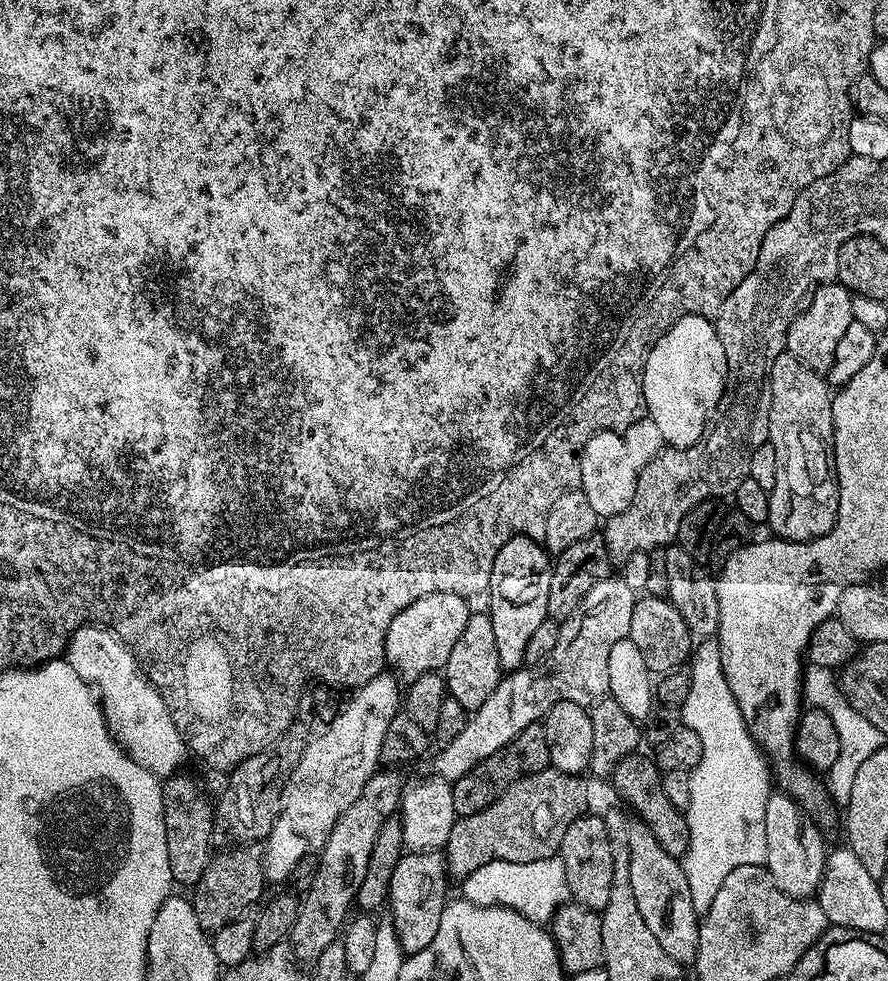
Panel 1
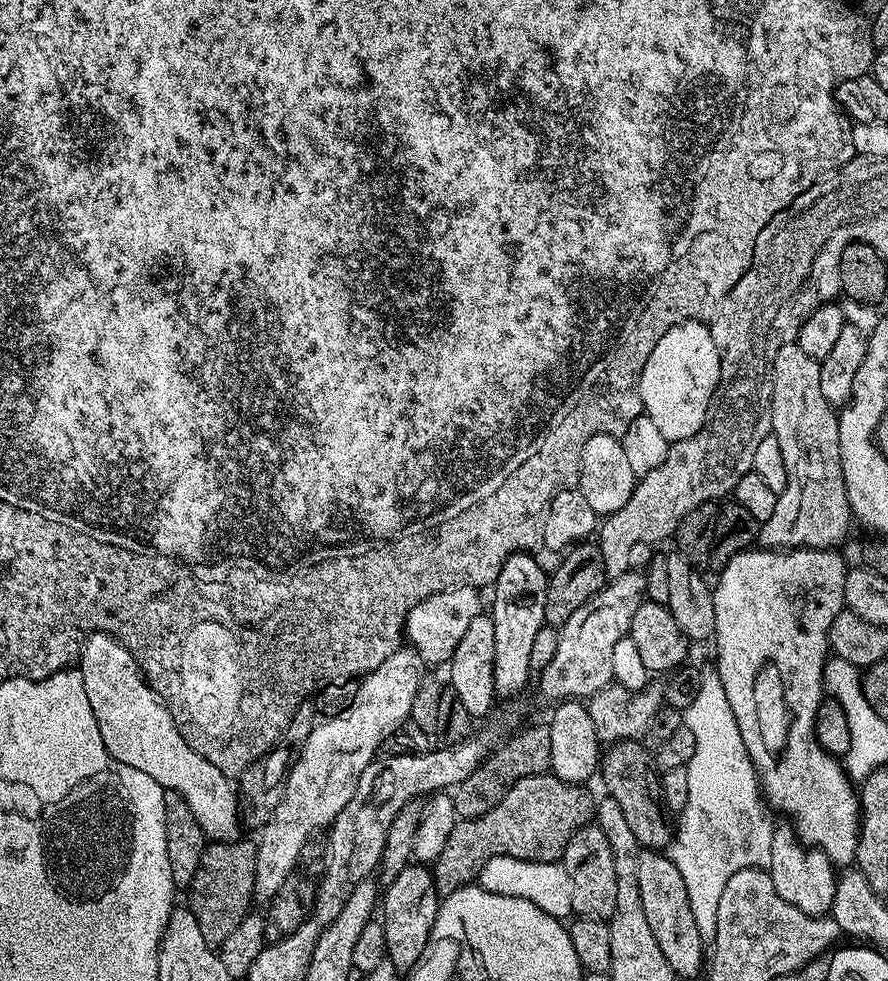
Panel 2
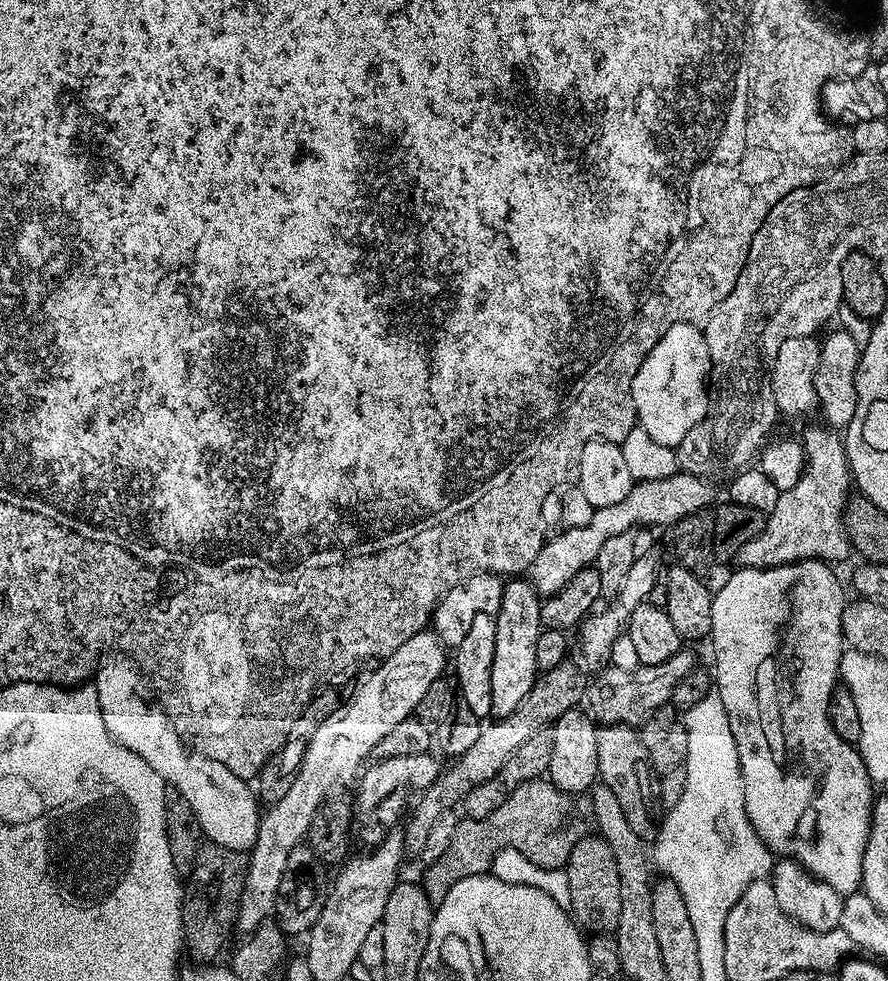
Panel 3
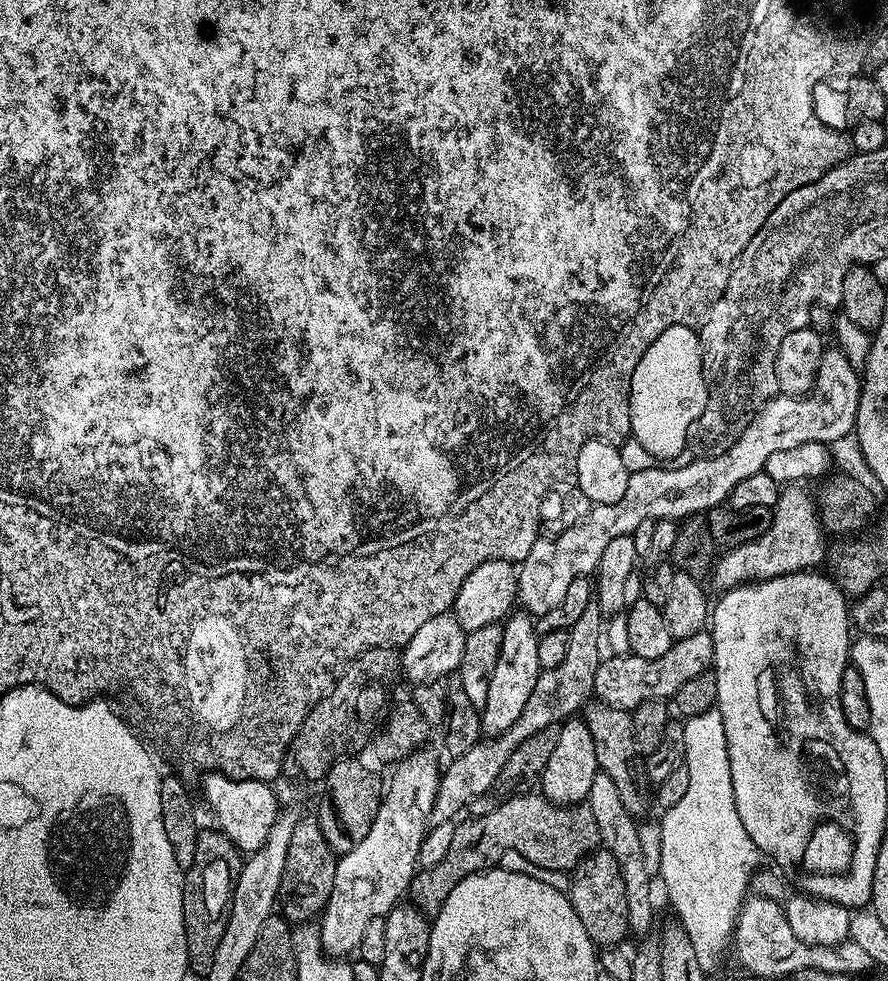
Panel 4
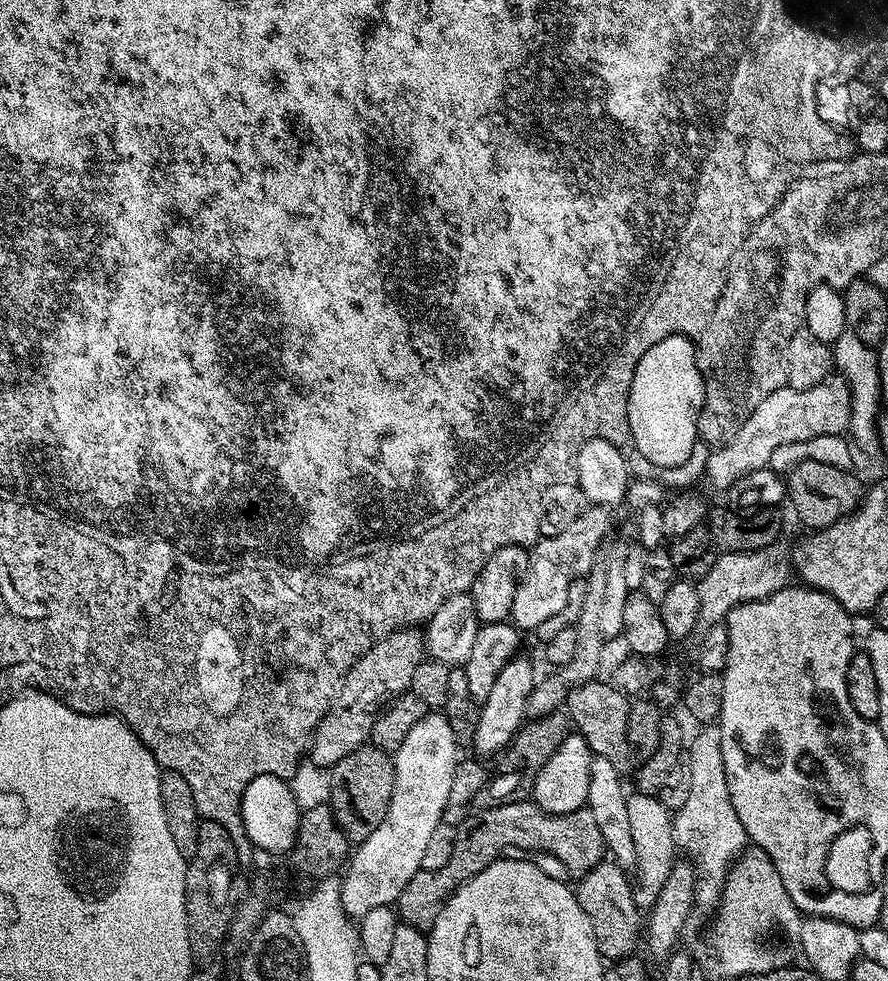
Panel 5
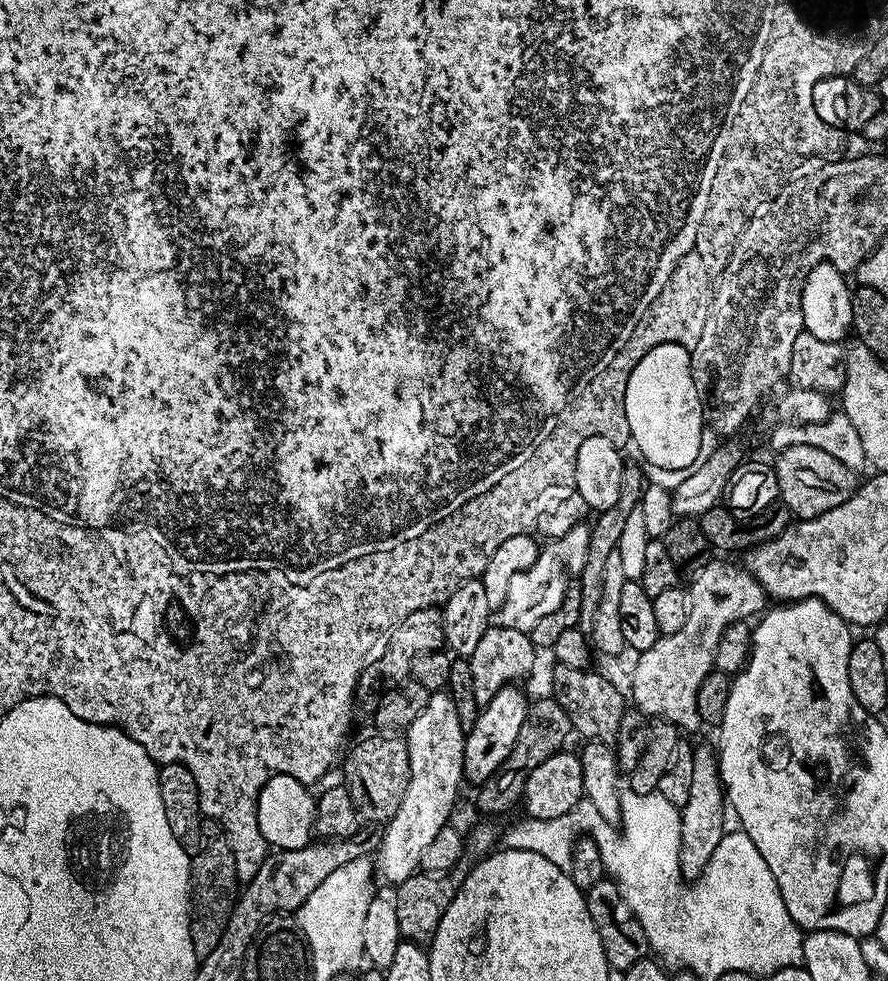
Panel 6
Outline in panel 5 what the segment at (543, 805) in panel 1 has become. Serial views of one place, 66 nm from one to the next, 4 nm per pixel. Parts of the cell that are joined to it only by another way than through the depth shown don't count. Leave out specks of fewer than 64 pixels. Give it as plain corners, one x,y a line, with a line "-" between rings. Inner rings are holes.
531,799
496,802
493,808
485,812
476,812
464,821
456,824
454,850
446,866
439,870
421,868
406,882
398,901
398,916
403,923
414,926
422,933
432,931
434,922
438,922
438,914
446,906
446,902
474,874
486,870
495,860
501,859
508,847
529,848
532,852
547,854
558,858
564,864
565,873
579,878
585,876
594,866
605,859
606,849
602,834
587,806
574,810
570,814
550,814
542,810

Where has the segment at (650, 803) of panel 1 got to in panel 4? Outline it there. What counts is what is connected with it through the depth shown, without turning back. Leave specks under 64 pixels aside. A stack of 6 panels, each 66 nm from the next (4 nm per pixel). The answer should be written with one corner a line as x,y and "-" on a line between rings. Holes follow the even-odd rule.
592,702
583,709
582,719
590,730
590,738
594,738
594,754
598,754
600,771
613,780
614,787
618,789
618,794
622,798
622,806
626,806
629,814
644,818
643,816
648,812
648,800
650,804
650,781
645,761
636,760
638,745
635,740
631,711
626,708
615,708
609,704

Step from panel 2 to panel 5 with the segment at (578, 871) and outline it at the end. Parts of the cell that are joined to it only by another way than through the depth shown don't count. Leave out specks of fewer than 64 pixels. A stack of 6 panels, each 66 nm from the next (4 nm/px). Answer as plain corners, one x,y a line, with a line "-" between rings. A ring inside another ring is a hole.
605,858
575,883
578,906
582,906
582,910
586,910
586,918
590,918
594,942
598,942
600,955
608,962
619,962
633,955
637,951
636,947
640,948
642,944
642,908
634,895
634,884
629,873
615,860

